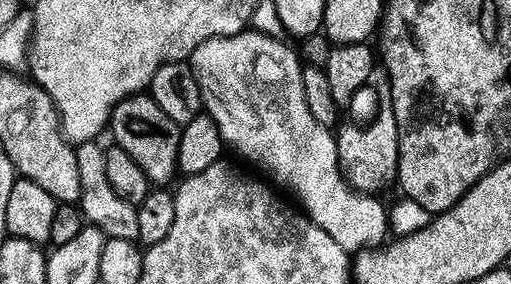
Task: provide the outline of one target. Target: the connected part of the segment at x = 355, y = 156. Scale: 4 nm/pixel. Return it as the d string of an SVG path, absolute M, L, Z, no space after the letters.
M385 79L376 80L375 114L368 125L338 126L335 133L335 146L339 156L339 171L344 181L359 193L378 194L387 184L396 180L399 172L399 136L397 119L393 115L391 85Z

